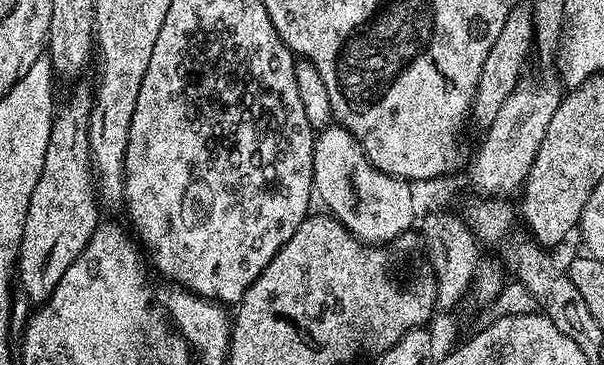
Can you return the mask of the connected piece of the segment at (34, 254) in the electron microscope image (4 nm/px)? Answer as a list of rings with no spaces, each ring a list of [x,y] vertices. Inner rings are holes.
[[[80,85],[76,86],[73,98],[56,110],[43,171],[39,183],[35,183],[35,191],[31,191],[31,203],[27,207],[16,268],[26,295],[37,301],[33,303],[44,303],[55,287],[59,287],[59,279],[63,279],[67,267],[71,267],[73,260],[87,247],[99,224],[99,194],[93,160],[89,158],[89,116],[93,97],[90,86],[88,89]]]

